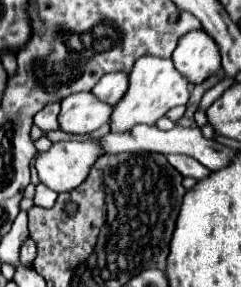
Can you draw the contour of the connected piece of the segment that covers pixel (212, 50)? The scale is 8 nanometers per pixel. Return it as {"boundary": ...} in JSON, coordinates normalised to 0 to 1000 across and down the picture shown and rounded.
{"boundary":[[[846,108],[772,115],[714,185],[714,213],[730,240],[755,247],[755,261],[772,261],[772,275],[805,296],[855,282],[913,240],[905,164]]]}

